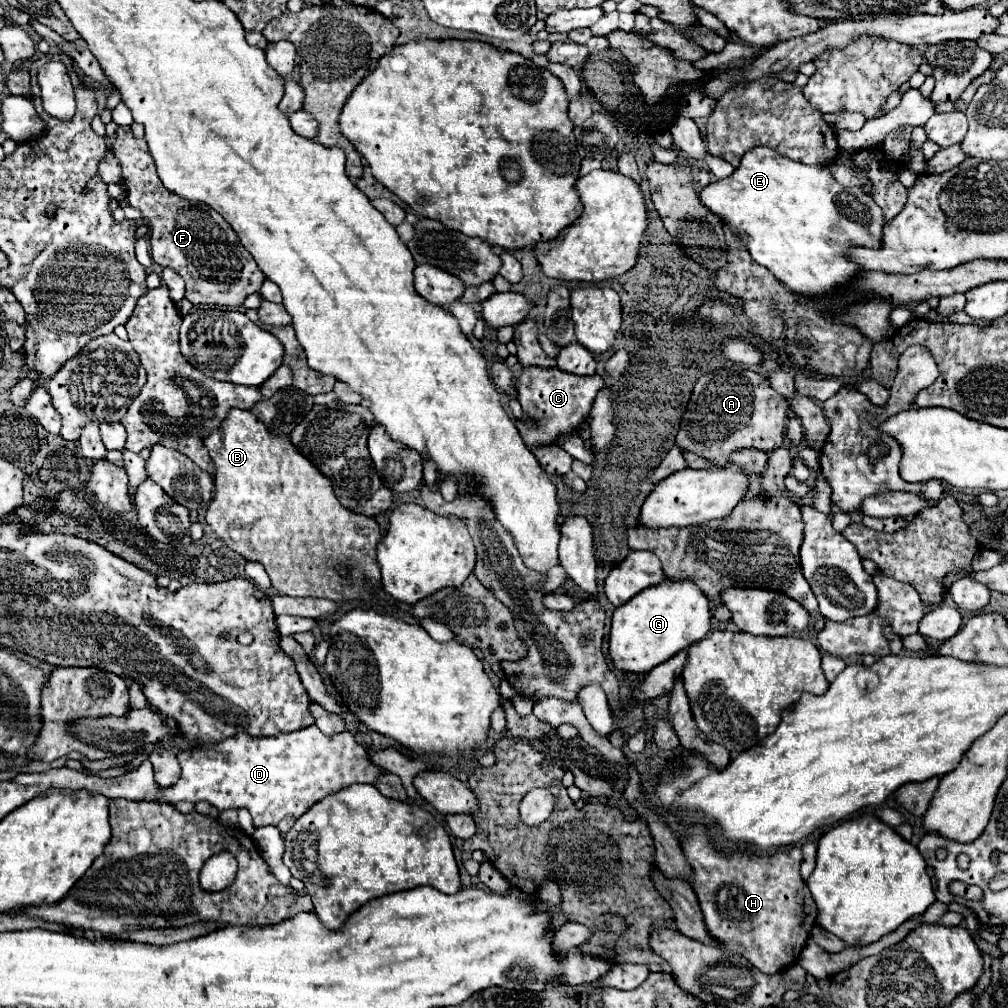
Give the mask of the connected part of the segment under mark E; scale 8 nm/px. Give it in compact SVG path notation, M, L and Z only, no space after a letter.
M752 148L742 156L740 166L722 180L716 180L700 190L700 202L748 246L754 262L768 268L790 292L808 298L832 294L848 284L860 268L844 260L850 246L876 246L882 236L882 210L860 188L844 188L830 176L828 166L806 166L772 152L770 148Z

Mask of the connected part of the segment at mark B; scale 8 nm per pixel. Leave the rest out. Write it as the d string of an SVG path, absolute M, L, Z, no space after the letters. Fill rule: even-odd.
M234 408L234 412L226 416L226 422L214 430L204 444L216 464L216 494L208 504L206 522L228 548L246 560L258 560L264 564L274 592L286 596L332 598L336 602L374 598L382 588L376 562L376 544L380 540L378 522L364 514L346 510L338 502L330 478L296 452L288 438L272 436L248 410ZM338 568L346 568L346 576L342 576Z

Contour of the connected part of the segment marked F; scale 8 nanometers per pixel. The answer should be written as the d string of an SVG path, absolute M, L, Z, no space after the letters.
M118 128L112 152L122 168L126 200L130 192L130 206L144 214L150 226L150 256L160 266L174 268L186 282L186 298L194 306L234 308L242 306L244 298L256 292L266 280L250 252L234 238L234 232L224 228L224 218L202 202L188 202L160 184L154 160L144 144L130 128Z

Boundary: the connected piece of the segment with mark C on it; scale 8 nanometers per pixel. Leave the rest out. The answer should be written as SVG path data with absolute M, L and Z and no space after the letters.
M526 366L522 374L516 378L516 392L522 410L532 420L532 424L526 424L524 420L514 420L526 446L530 450L536 450L554 444L564 434L578 434L580 426L588 420L592 402L602 386L604 386L604 378L600 374L576 376L570 372L562 372L556 366L554 368Z

